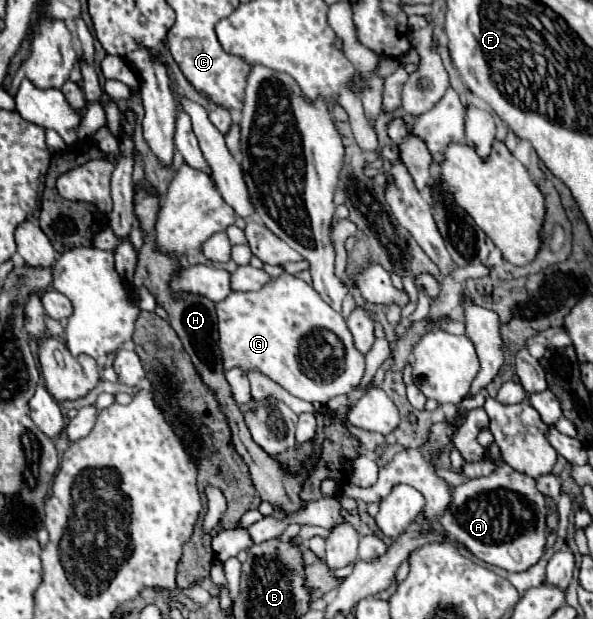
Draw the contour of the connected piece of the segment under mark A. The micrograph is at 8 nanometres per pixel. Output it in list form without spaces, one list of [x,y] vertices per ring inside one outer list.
[[[500,465],[494,473],[480,479],[470,479],[452,489],[452,505],[442,515],[442,527],[450,541],[462,543],[478,559],[502,567],[510,573],[528,571],[540,561],[546,547],[546,499],[536,489],[536,481]]]

